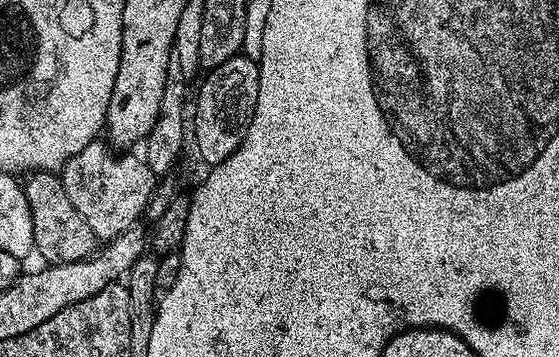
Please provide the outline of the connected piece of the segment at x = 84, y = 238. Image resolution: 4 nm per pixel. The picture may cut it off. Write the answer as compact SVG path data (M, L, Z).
M30 172L24 177L23 187L29 209L33 215L33 243L36 255L41 255L46 265L64 264L86 260L99 247L97 235L83 222L83 214L71 206L71 198L61 189L57 172Z

